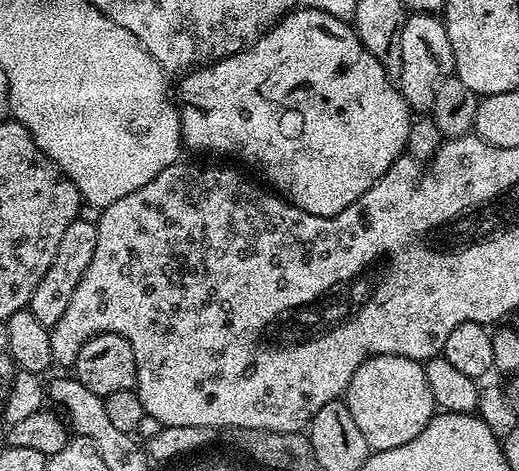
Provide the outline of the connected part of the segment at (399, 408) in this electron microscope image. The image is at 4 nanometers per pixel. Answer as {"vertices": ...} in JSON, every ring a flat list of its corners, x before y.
{"vertices":[[378,355,363,361,348,384,346,404,372,451,410,443,410,439,430,423,438,409,436,400,430,395,423,364,398,355]]}

